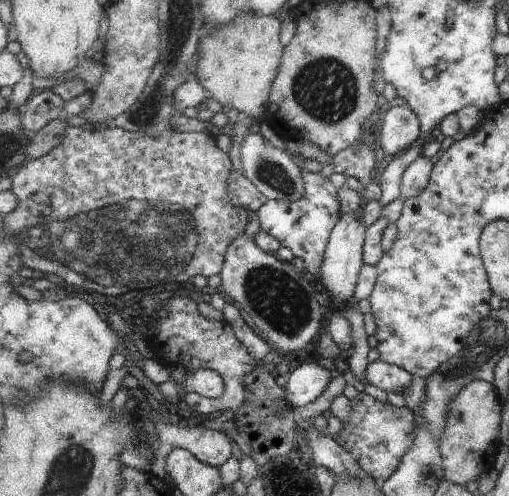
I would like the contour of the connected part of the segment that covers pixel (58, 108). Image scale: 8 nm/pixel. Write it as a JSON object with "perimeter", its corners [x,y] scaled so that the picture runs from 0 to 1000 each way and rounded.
{"perimeter":[[[88,179],[84,188],[67,194],[47,216],[47,254],[61,268],[86,266],[94,250],[110,240],[126,238],[132,202],[104,181]]]}

